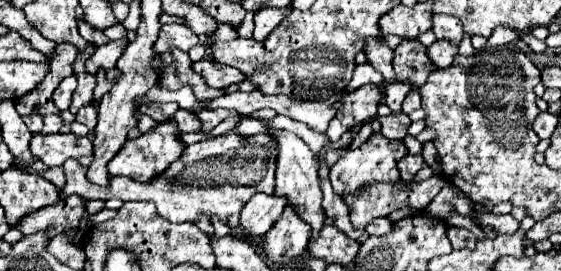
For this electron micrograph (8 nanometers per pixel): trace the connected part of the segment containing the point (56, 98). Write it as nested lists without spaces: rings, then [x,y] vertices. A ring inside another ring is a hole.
[[[71,75],[71,77],[67,77],[67,79],[63,79],[63,81],[59,83],[59,87],[53,91],[53,97],[51,97],[53,103],[57,105],[57,109],[69,109],[69,105],[71,105],[71,95],[73,95],[75,87],[77,87],[75,75]]]

